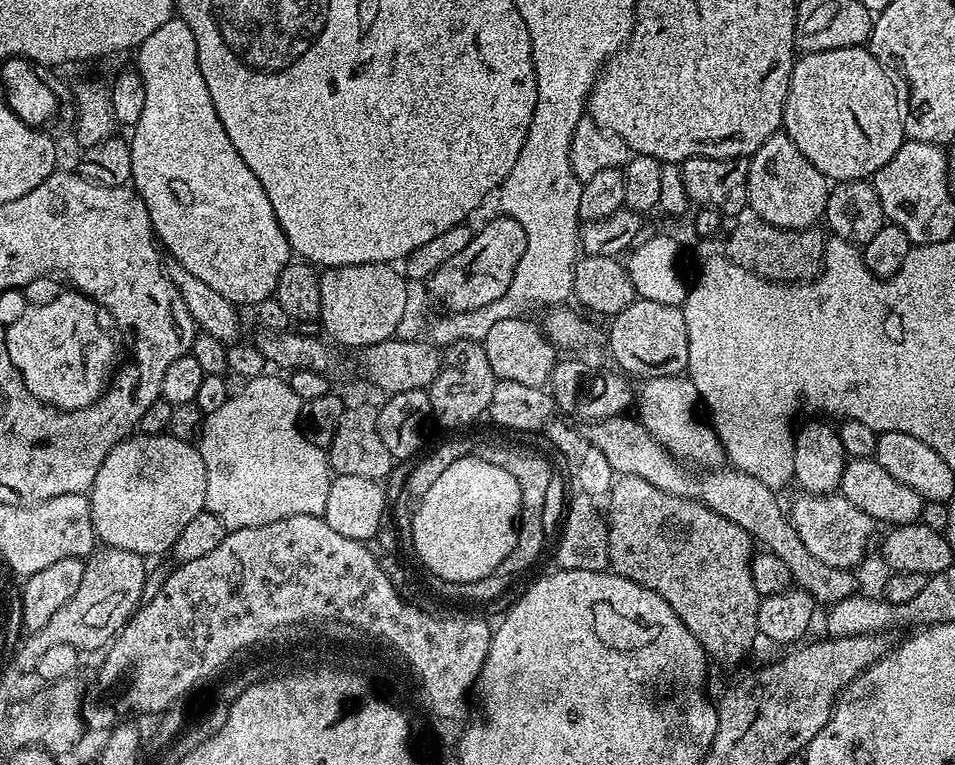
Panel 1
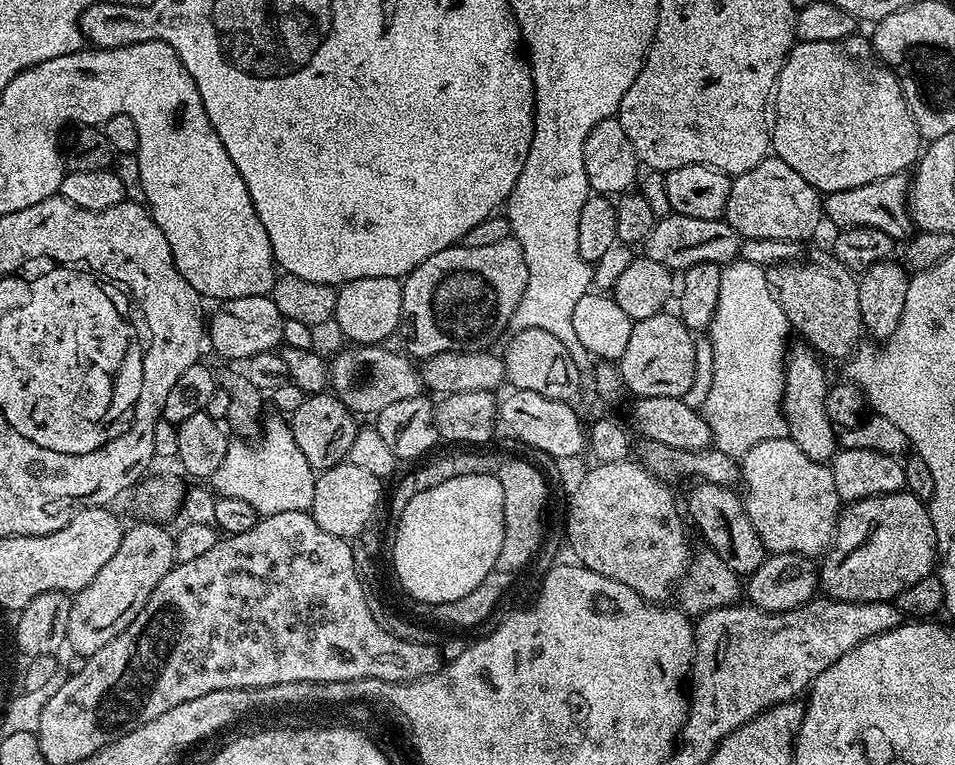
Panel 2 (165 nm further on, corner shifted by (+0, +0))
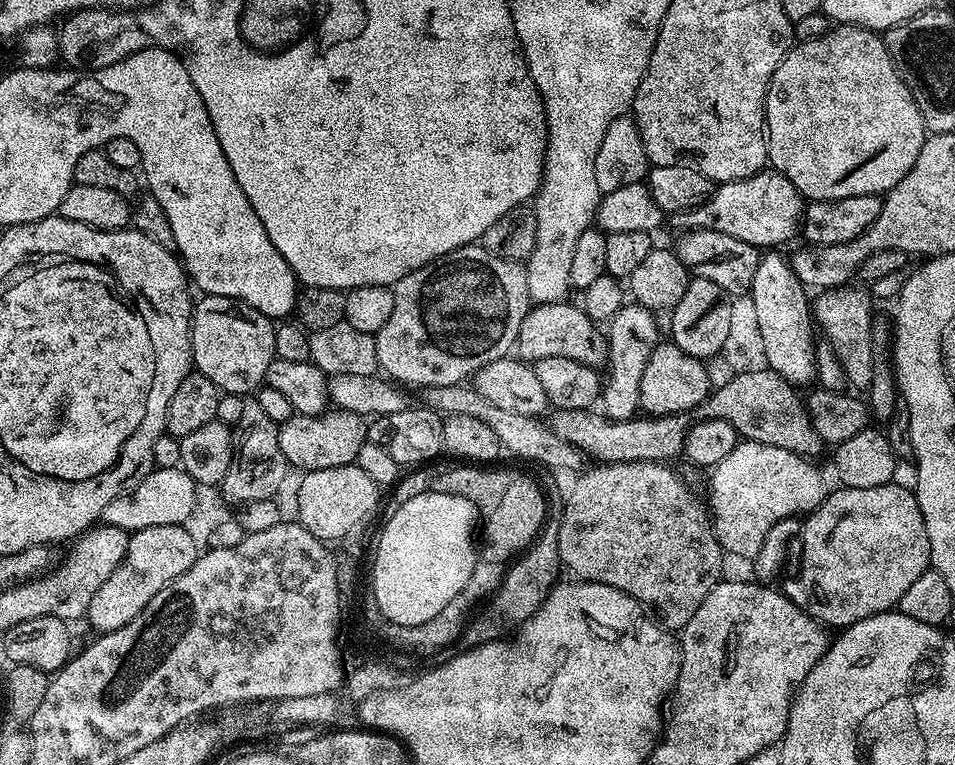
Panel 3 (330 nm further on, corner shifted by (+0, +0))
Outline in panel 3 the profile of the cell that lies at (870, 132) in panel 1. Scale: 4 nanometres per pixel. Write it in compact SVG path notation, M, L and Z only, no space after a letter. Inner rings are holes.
M855 24L833 27L823 36L813 40L800 40L782 58L778 70L770 78L768 93L764 99L764 127L768 138L768 164L777 172L781 172L800 191L805 201L837 200L838 198L854 198L858 194L880 196L887 194L900 179L914 166L914 158L918 158L918 150L922 150L926 139L924 119L914 102L908 83L900 76L892 56L888 53L887 43L871 28L862 28Z

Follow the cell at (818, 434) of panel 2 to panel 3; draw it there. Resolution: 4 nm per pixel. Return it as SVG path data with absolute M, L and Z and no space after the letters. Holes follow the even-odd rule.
M768 250L763 253L758 262L758 271L754 273L754 282L750 295L754 300L755 313L758 314L758 328L761 330L763 345L766 350L766 362L773 372L786 378L793 386L800 382L811 381L816 374L816 345L812 340L814 330L814 308L810 303L809 289L794 274L791 263L779 256L779 251Z

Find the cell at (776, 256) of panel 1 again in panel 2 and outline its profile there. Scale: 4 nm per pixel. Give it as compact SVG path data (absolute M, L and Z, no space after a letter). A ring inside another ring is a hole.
M825 254L817 260L801 258L771 265L767 274L768 287L788 316L789 325L795 331L797 328L821 357L847 361L861 343L864 326L858 310L858 280L853 269L838 262L835 256Z

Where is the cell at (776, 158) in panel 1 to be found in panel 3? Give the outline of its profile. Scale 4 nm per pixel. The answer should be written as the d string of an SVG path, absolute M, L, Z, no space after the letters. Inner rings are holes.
M765 170L738 182L719 185L707 200L675 213L674 220L680 230L718 230L718 234L730 234L730 238L750 242L755 248L772 250L801 231L805 207L804 197L790 178L775 170Z

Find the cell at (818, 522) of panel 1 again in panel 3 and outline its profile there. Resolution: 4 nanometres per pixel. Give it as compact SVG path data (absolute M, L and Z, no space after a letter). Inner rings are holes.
M741 439L735 446L734 450L730 450L730 454L726 454L726 458L722 458L722 462L718 462L715 468L711 469L712 476L712 504L710 500L710 515L712 518L712 529L718 538L720 547L724 549L729 557L737 556L740 560L755 561L758 550L762 550L762 542L766 542L766 534L770 534L770 526L774 526L779 520L785 520L788 516L799 517L801 514L813 512L819 504L824 501L826 495L826 487L824 488L824 476L815 468L811 459L794 454L790 450L782 450L778 446L766 446L762 442L754 442L753 440Z

